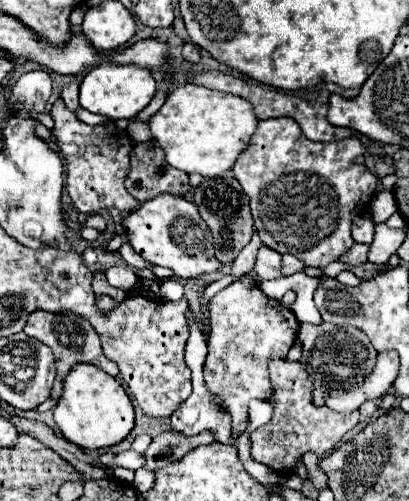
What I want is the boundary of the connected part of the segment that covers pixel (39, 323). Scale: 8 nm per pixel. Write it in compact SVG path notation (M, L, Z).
M36 310L36 312L32 312L32 314L28 316L28 322L26 322L24 332L26 332L30 338L36 338L36 340L40 340L42 344L50 346L52 352L54 352L54 356L56 356L56 366L58 366L58 370L56 370L56 380L54 380L54 388L52 388L52 396L54 396L54 398L60 398L60 394L62 394L62 382L64 382L66 374L70 372L70 368L72 368L74 364L80 364L80 362L84 362L84 364L94 364L94 366L98 366L100 370L104 370L106 374L118 376L118 366L116 366L112 360L108 360L108 358L104 356L100 338L98 338L98 334L94 332L92 324L86 322L86 318L82 318L82 316L74 314L74 312L56 312L56 314L54 314L54 312L46 312L46 310Z

